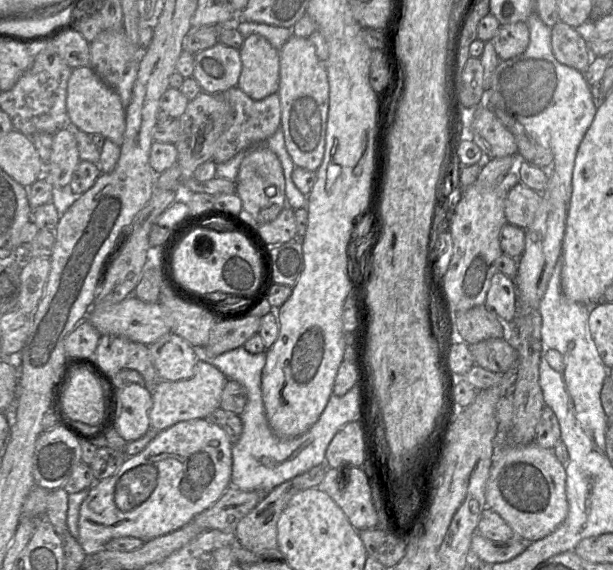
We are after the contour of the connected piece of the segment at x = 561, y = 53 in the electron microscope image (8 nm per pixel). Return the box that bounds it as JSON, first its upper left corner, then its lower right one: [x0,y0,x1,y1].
[551,22,593,74]

